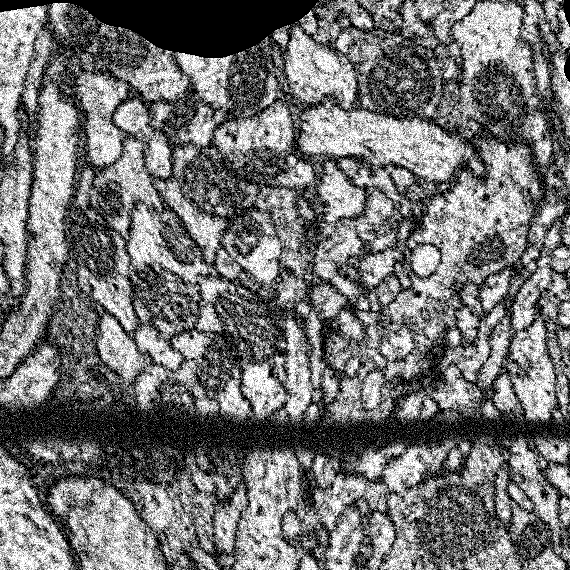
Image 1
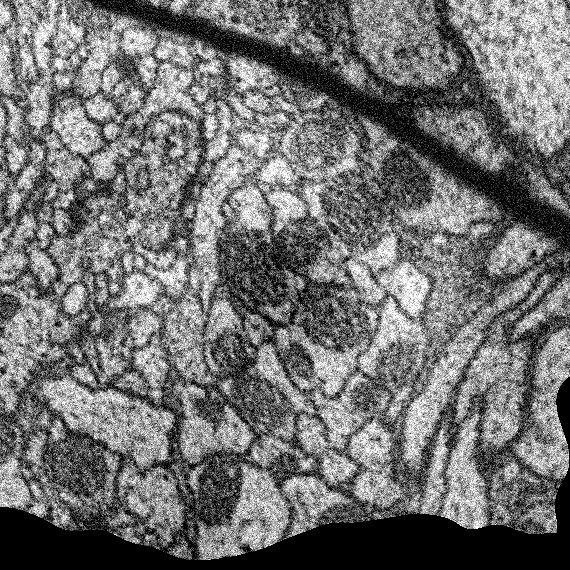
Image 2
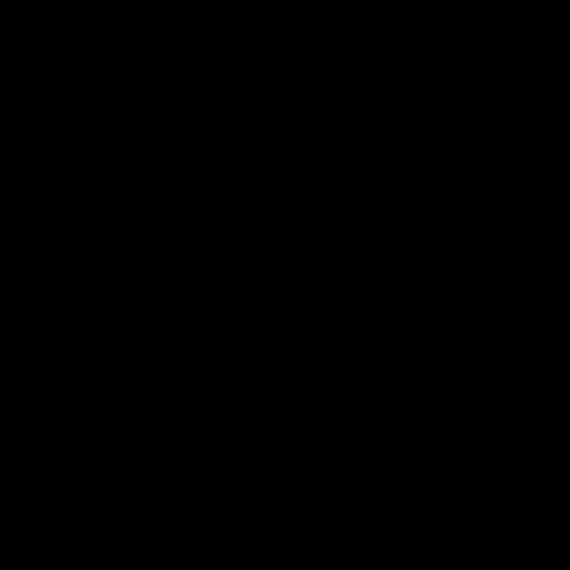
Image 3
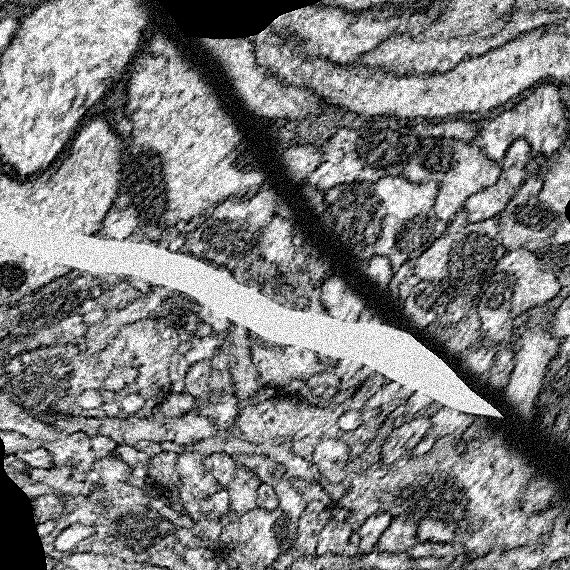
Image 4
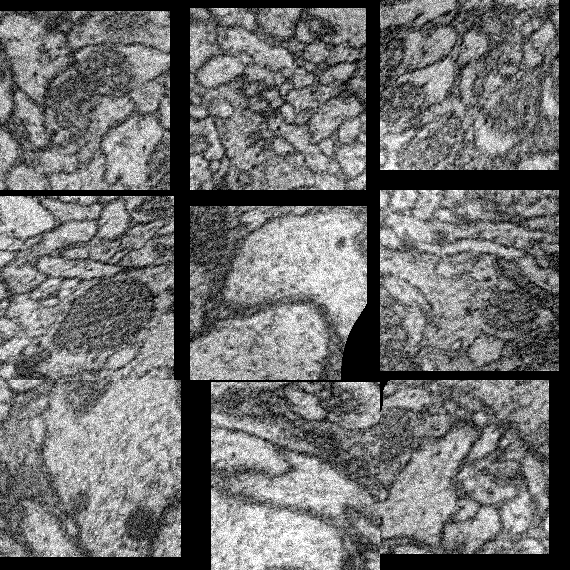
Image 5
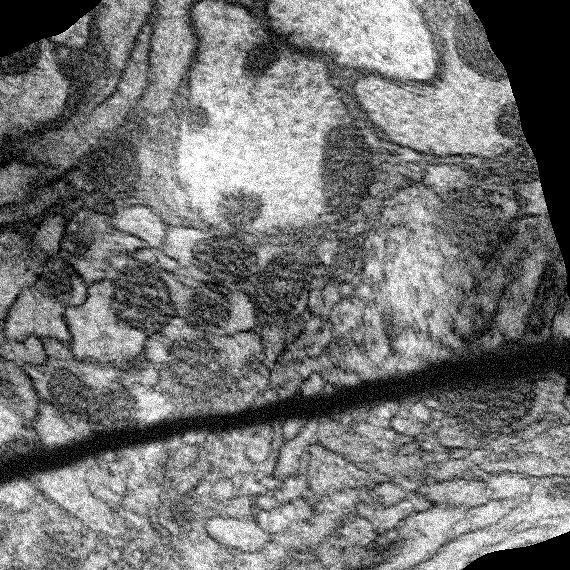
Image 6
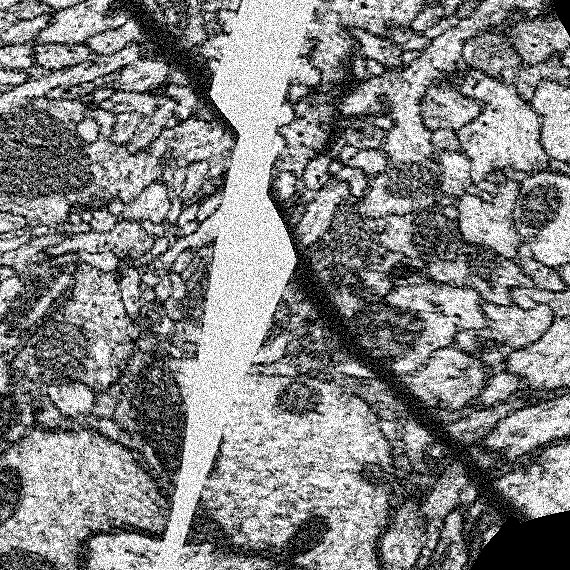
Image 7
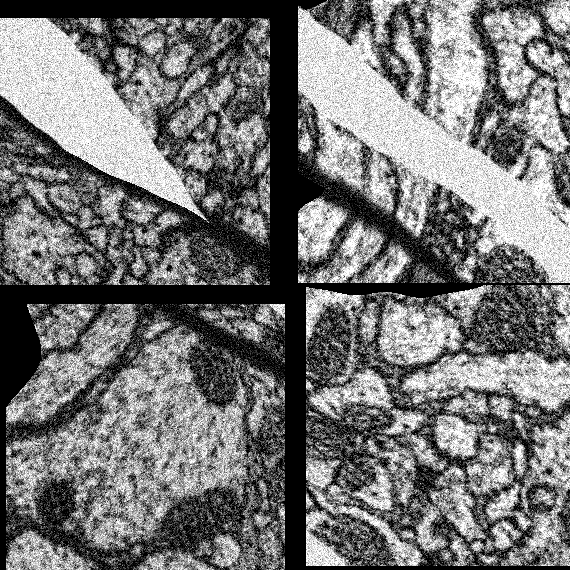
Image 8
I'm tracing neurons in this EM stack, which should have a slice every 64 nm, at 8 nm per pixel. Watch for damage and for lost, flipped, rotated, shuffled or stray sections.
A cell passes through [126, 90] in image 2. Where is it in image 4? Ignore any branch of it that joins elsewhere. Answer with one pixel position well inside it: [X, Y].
[220, 467]

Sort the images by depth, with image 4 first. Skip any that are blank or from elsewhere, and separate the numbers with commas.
4, 8, 1, 2, 5, 6, 7

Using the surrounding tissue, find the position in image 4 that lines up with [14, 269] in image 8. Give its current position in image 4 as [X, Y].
[117, 336]

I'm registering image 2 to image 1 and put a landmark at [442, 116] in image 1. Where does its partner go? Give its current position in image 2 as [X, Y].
[43, 425]

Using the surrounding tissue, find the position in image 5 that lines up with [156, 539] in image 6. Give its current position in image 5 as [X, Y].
[504, 422]

